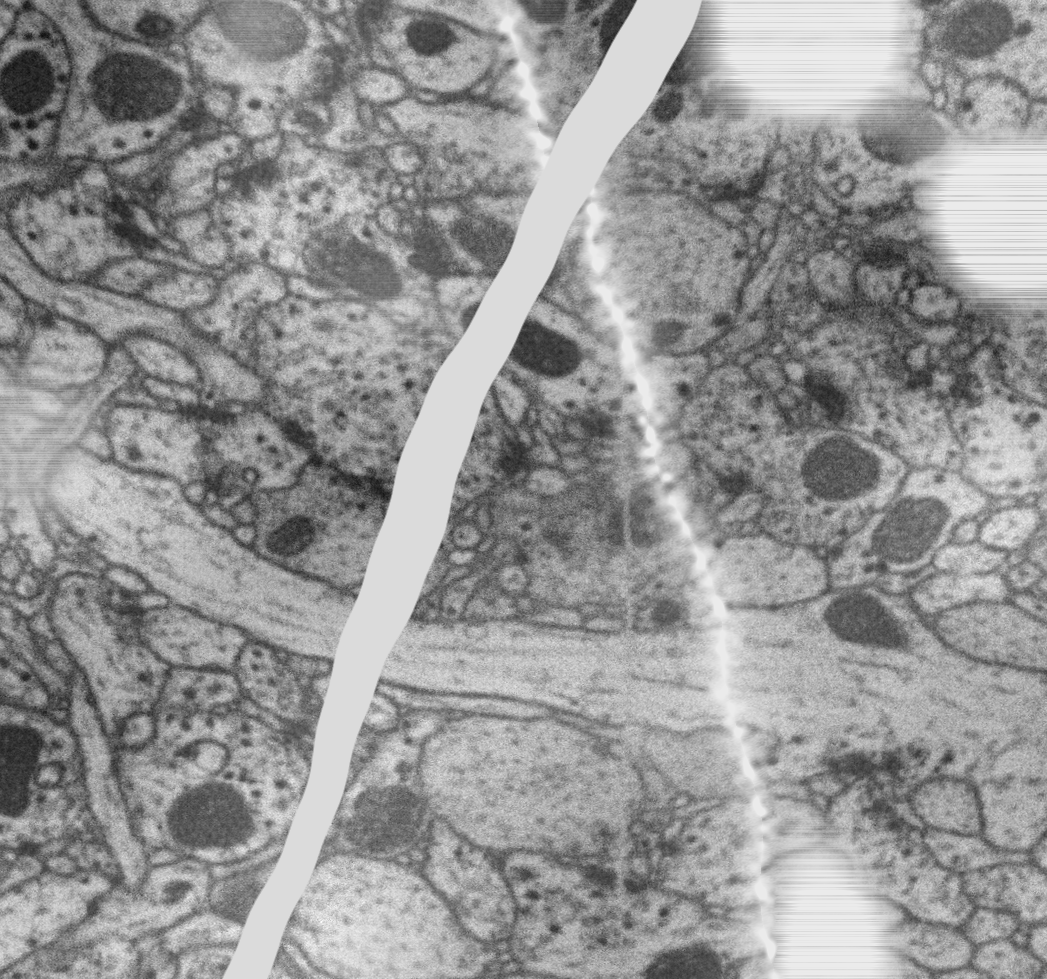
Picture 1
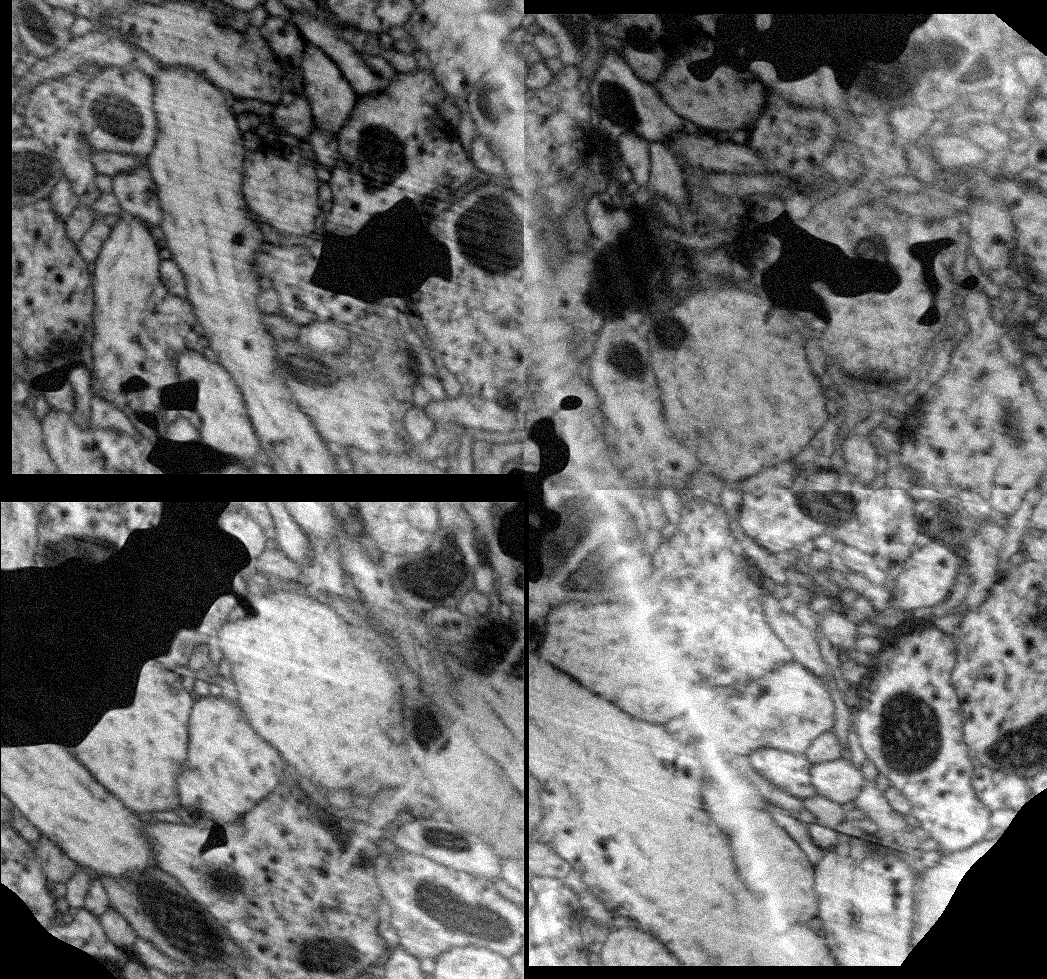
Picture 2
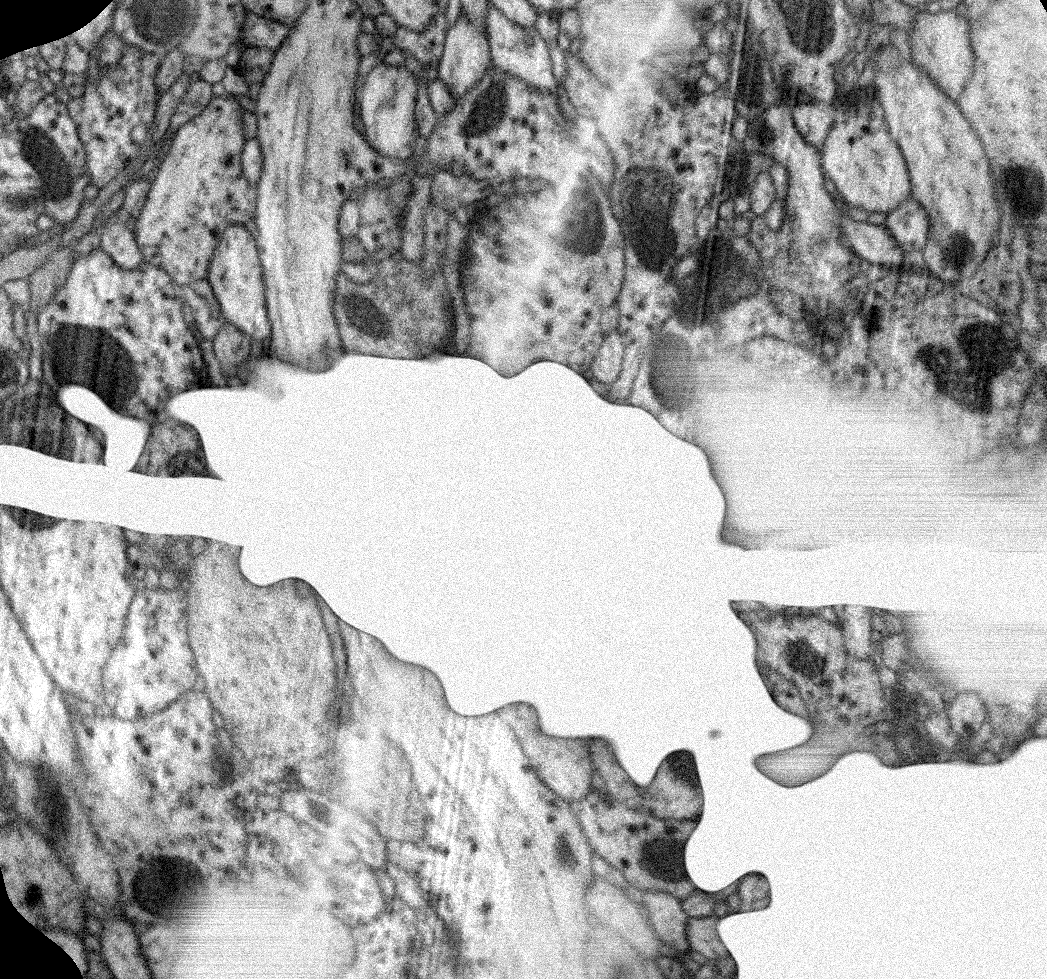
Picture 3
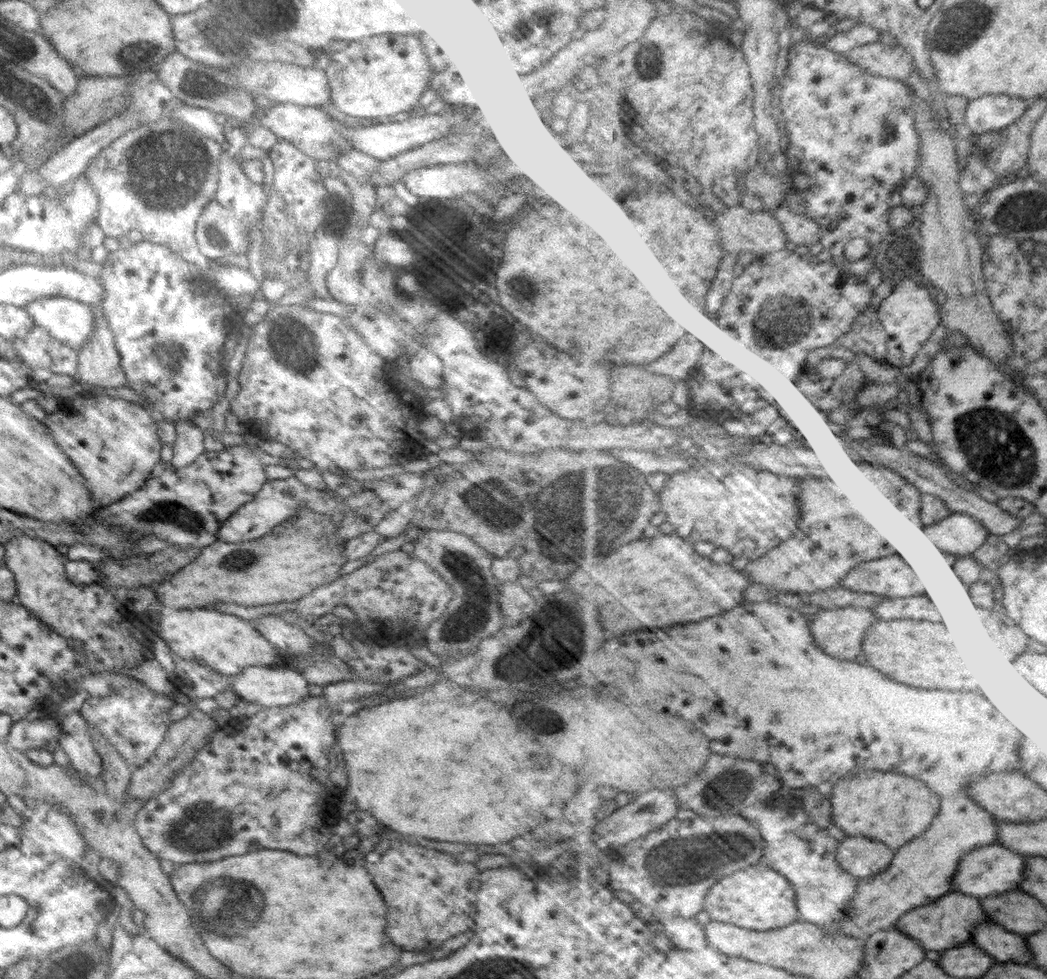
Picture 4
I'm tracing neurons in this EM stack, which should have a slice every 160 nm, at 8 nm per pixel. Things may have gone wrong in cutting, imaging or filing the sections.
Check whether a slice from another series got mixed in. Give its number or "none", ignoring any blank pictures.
none

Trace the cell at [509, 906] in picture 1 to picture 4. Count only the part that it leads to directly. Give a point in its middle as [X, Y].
[429, 896]

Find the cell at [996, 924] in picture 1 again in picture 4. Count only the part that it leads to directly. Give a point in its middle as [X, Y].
[889, 955]

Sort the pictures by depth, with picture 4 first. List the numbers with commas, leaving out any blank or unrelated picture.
4, 2, 3, 1

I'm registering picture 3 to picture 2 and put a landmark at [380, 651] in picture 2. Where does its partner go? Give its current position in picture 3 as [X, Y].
[327, 620]

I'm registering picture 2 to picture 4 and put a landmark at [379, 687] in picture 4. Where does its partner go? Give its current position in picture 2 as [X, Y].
[309, 575]

